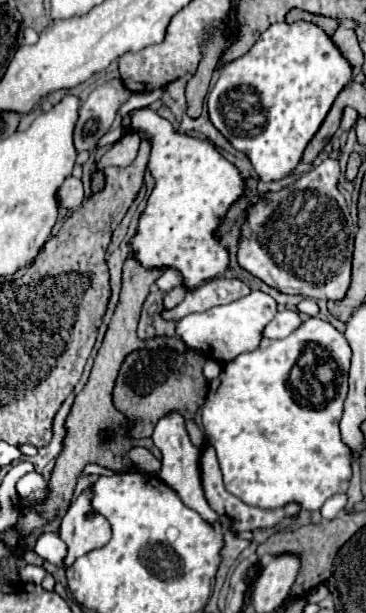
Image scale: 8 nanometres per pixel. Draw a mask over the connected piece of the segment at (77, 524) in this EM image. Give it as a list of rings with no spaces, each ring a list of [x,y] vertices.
[[[84,490],[78,500],[68,508],[66,516],[60,524],[60,538],[68,546],[68,554],[64,558],[64,568],[70,568],[78,556],[84,556],[92,550],[104,548],[112,534],[110,526],[98,514],[88,516],[90,512],[90,492]]]

